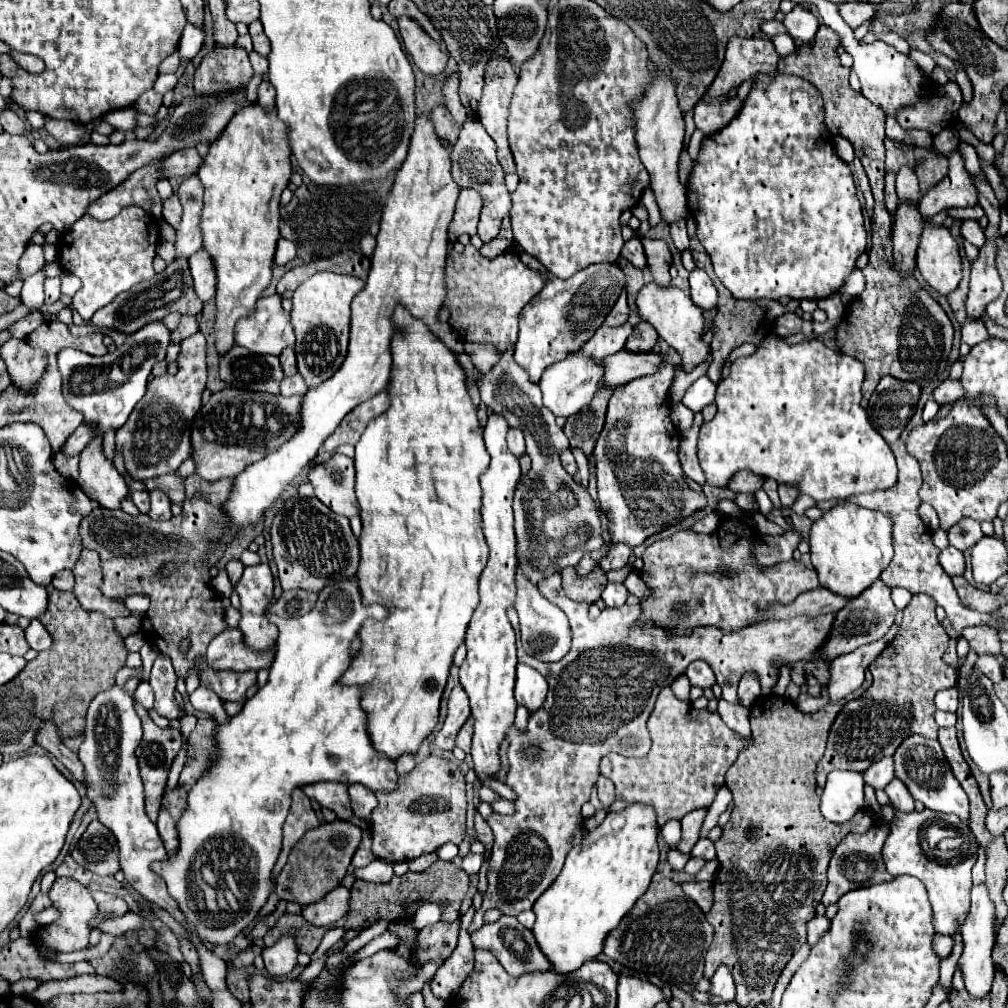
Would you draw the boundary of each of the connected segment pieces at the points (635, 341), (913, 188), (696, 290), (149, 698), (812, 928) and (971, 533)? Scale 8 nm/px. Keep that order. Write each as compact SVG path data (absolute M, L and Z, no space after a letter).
M640 322L638 326L634 326L634 332L630 334L626 342L626 350L628 352L650 352L656 340L658 340L658 332L654 330L654 326L648 322Z
M908 166L900 168L900 172L896 176L896 194L902 202L918 202L920 200L918 178L912 168L908 168Z
M700 268L690 272L690 298L702 310L712 310L718 304L716 288L714 288L712 280L708 278L708 274Z
M140 682L140 686L134 692L134 700L138 704L142 704L146 710L150 710L154 706L154 692L152 692L152 688L150 688L148 682Z
M814 916L808 922L808 944L814 946L822 938L822 932L826 934L828 928L830 928L830 918L826 918L826 916Z
M964 518L962 522L954 524L950 530L948 530L948 540L954 548L958 550L966 550L966 548L972 548L980 538L984 536L984 532L980 530L980 524L974 522L972 518Z

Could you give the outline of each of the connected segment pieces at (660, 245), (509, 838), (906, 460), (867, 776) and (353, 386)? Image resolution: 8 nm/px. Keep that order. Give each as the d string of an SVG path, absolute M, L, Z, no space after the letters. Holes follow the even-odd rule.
M640 236L640 242L644 246L644 252L646 252L646 260L648 260L648 268L654 276L654 284L666 288L670 286L670 274L668 274L668 268L670 268L670 250L666 246L664 240L650 240L650 238L644 238Z
M558 572L552 574L552 576L548 576L548 578L544 578L542 582L538 582L538 588L542 590L542 594L544 594L552 604L556 604L562 612L566 612L566 616L568 616L568 620L570 620L570 626L572 626L572 634L574 634L574 636L572 636L572 648L570 648L570 654L566 654L566 658L562 658L560 662L556 662L556 664L546 664L546 662L540 662L540 660L536 660L536 658L530 658L530 656L520 648L520 642L518 642L518 662L528 664L528 666L534 666L540 674L544 674L546 680L548 680L548 684L550 684L550 692L548 692L546 702L542 704L542 708L530 716L526 732L521 733L517 731L514 725L510 732L508 732L508 740L510 740L510 748L508 748L510 774L508 774L506 784L508 784L510 788L514 788L516 794L518 794L518 800L514 802L514 804L516 804L516 814L514 814L514 816L500 816L500 814L494 814L494 816L490 816L490 820L488 820L488 824L490 824L490 828L492 828L492 832L494 832L492 860L490 860L490 866L488 866L488 890L486 890L486 896L484 896L484 900L482 900L480 910L476 910L476 914L474 914L474 918L472 918L472 924L468 926L468 932L470 932L470 934L472 934L474 930L478 930L478 928L484 924L482 916L484 916L486 910L498 908L498 910L500 910L502 914L506 914L506 916L518 916L518 914L524 912L524 910L532 910L534 902L552 886L552 882L558 878L558 874L560 874L560 870L562 870L562 866L564 866L566 854L570 852L572 846L580 844L580 840L582 840L582 832L580 832L580 828L578 828L578 822L582 820L582 818L580 818L580 808L582 808L584 802L588 802L590 792L592 792L592 786L596 784L596 780L598 780L598 776L600 776L600 772L598 772L598 762L602 760L602 756L606 756L606 754L610 754L610 752L618 752L618 754L624 754L624 756L646 756L646 754L648 754L648 750L650 750L650 736L648 736L648 730L646 730L646 720L648 720L648 716L650 716L650 712L652 712L652 708L654 708L656 696L660 694L660 690L662 690L664 686L670 686L678 676L682 676L692 660L704 660L704 662L708 662L710 666L714 666L716 682L718 682L718 686L722 688L722 698L724 698L726 702L736 704L736 702L738 702L736 686L738 686L740 678L742 678L746 672L756 672L756 668L772 668L772 660L778 660L778 658L784 658L784 660L818 660L818 654L820 654L824 642L828 640L830 630L832 630L832 624L834 624L834 614L828 613L820 615L818 618L800 615L796 616L796 618L790 618L790 620L760 622L760 624L742 628L742 630L738 630L738 632L726 632L726 630L718 628L718 626L698 626L698 628L694 628L690 634L676 634L676 632L670 632L668 628L662 628L662 626L658 626L658 624L654 624L654 622L642 622L642 620L640 620L640 614L642 614L642 606L640 606L640 604L636 604L636 606L628 606L628 604L626 604L626 606L622 606L622 608L606 608L606 610L600 614L598 620L590 620L590 616L588 616L588 604L586 604L586 602L572 602L572 600L566 598L566 594L564 594L564 590L562 590L562 580L560 580L560 574L558 574ZM528 745L538 746L538 748L540 748L540 752L538 752L538 756L536 756L535 760L534 758L530 760L523 756L527 751L526 747Z
M896 440L894 444L890 444L896 462L898 462L898 482L894 484L894 488L884 490L884 492L874 492L874 494L858 494L858 496L850 496L848 502L854 502L862 508L870 508L870 510L878 510L886 516L890 516L892 520L892 544L894 544L894 558L892 562L886 566L886 570L882 572L880 580L888 586L902 586L912 594L928 594L936 600L938 606L942 606L948 614L948 620L952 622L952 626L962 632L968 626L978 626L978 624L990 624L990 626L998 626L1000 620L996 620L992 614L982 614L982 612L974 612L970 608L966 608L954 586L950 576L942 570L940 562L938 562L938 554L940 550L932 544L932 530L920 520L918 516L918 506L920 506L920 498L918 498L918 490L922 486L922 476L920 476L920 466L918 462L906 452L904 440Z
M882 758L882 760L874 762L864 772L864 782L870 784L874 790L884 788L892 778L894 778L894 762L892 762L892 758Z
M420 116L416 120L408 156L396 174L396 182L390 190L380 220L380 232L376 236L378 244L372 256L366 288L352 300L348 356L332 378L304 394L302 426L294 438L236 476L232 496L222 504L234 530L256 524L276 502L276 498L280 498L280 494L290 486L290 482L308 470L310 460L316 456L324 440L338 428L342 418L354 406L366 402L388 386L392 370L390 342L394 338L394 330L398 330L398 326L392 322L392 314L398 304L402 304L414 318L422 320L428 330L456 356L464 352L460 334L450 324L446 326L438 320L438 310L446 298L444 268L448 254L448 224L460 192L458 184L452 180L450 168L450 152L438 142L430 116Z

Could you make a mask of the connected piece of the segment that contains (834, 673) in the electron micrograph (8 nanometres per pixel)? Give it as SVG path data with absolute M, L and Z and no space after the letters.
M894 624L884 638L872 642L870 646L860 646L850 654L842 654L830 662L830 680L826 684L826 692L830 704L846 698L854 690L858 690L864 682L866 668L880 656L880 652L894 640L898 632L898 624Z

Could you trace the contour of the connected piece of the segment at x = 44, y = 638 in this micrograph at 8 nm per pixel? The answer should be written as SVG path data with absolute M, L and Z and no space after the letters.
M32 620L32 624L24 630L26 632L26 642L30 644L32 650L36 652L42 652L42 650L48 650L52 646L52 636L50 632L42 626L40 620Z

